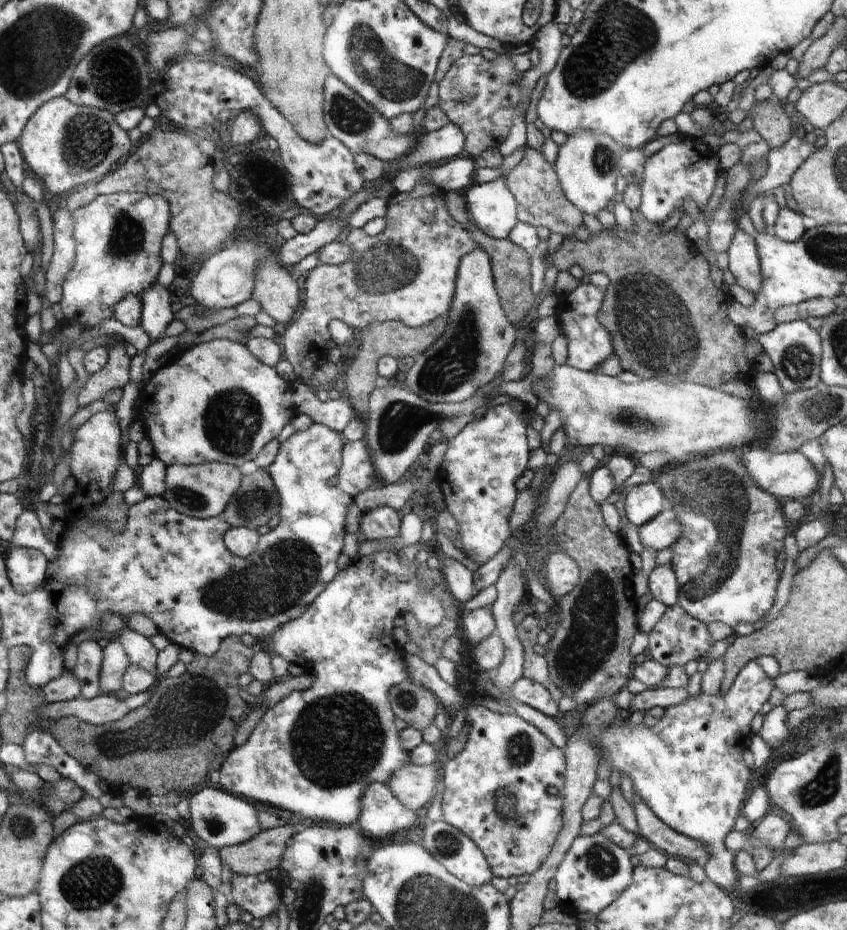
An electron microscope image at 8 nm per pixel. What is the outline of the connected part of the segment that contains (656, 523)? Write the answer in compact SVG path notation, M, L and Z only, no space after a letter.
M671 507L663 510L655 520L638 530L638 536L644 548L659 550L674 547L683 534L683 523L679 515Z

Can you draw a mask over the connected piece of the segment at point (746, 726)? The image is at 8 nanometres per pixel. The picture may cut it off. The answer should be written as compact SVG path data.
M754 660L746 662L732 682L727 694L720 695L718 692L711 696L700 692L696 697L689 697L684 703L666 709L664 716L651 728L642 724L632 728L628 720L620 724L612 720L612 723L606 723L597 732L595 742L595 748L599 751L599 764L608 763L611 772L628 775L634 785L634 793L648 804L659 820L675 832L707 845L711 853L704 866L707 879L728 893L736 889L739 878L735 870L735 856L725 848L725 839L734 828L734 820L738 818L746 796L746 766L742 762L742 752L752 738L750 722L754 714L760 712L762 704L766 704L775 684Z

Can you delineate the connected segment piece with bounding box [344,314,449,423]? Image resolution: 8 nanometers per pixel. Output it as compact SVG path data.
M446 314L436 318L431 325L422 326L418 329L405 326L399 321L385 321L369 325L362 330L360 350L358 350L358 354L350 366L350 371L346 374L346 390L344 392L344 396L350 400L351 406L354 407L356 416L358 414L363 417L363 421L366 423L367 415L370 413L370 397L377 388L376 379L379 376L380 360L385 355L400 359L402 356L420 357L440 339L440 335L447 329L448 320L449 316Z

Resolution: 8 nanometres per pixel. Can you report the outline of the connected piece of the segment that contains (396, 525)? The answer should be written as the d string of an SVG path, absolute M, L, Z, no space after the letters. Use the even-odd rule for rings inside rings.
M380 506L362 513L359 535L361 541L388 540L400 536L400 518L390 506Z

